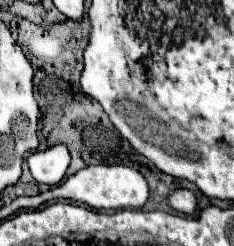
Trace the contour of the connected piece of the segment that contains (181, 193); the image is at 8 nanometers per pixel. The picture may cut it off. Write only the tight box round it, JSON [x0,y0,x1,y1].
[168,190,198,214]

